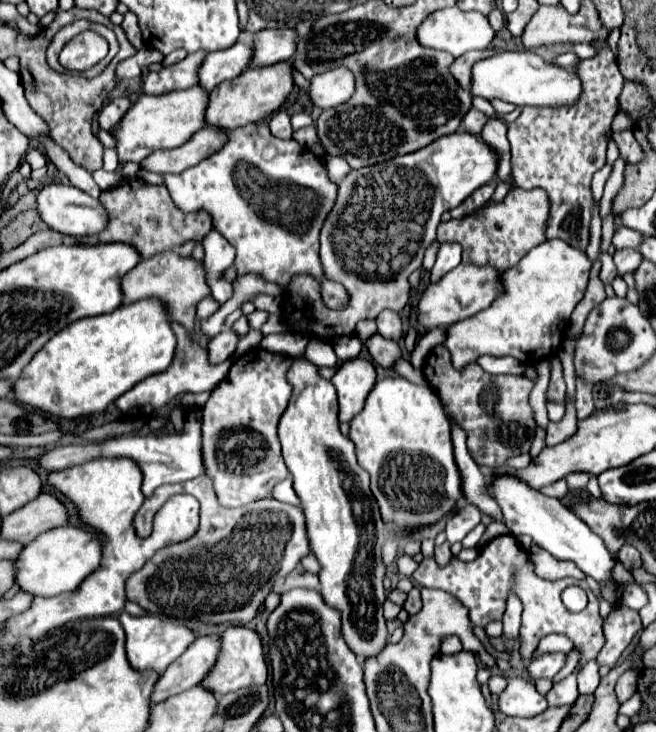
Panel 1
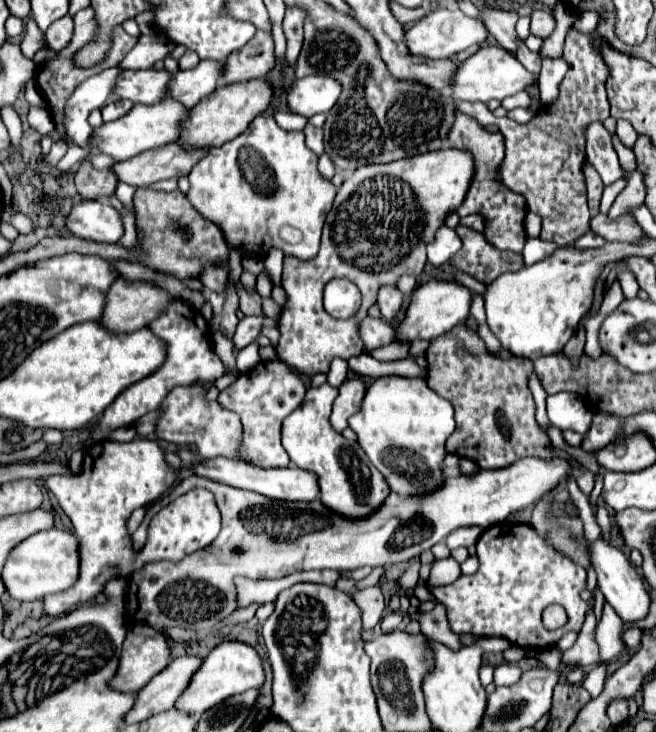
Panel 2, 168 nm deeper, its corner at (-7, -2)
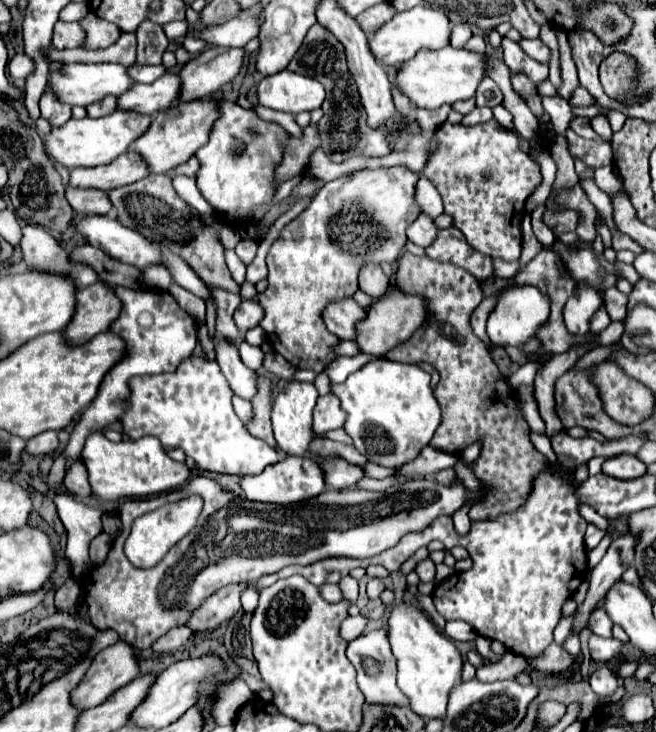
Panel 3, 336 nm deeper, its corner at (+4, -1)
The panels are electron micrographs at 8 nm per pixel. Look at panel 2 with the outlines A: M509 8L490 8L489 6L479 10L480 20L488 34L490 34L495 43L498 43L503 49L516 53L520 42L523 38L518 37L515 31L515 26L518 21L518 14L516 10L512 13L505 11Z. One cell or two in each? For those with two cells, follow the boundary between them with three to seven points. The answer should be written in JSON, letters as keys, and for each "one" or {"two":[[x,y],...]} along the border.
{"A":"one"}

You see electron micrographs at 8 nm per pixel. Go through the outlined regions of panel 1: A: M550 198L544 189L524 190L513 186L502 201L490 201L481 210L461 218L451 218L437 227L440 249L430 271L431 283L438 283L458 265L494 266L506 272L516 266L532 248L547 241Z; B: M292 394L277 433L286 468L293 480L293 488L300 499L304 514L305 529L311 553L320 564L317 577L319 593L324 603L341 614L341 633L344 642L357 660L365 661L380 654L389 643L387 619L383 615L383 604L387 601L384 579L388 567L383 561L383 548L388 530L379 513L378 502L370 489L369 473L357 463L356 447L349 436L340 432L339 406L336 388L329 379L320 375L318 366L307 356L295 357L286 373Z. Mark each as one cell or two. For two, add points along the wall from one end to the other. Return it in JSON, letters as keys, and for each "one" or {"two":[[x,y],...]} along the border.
{"A":{"two":[[441,244],[444,241],[457,242],[461,249],[461,263]]},"B":"one"}

